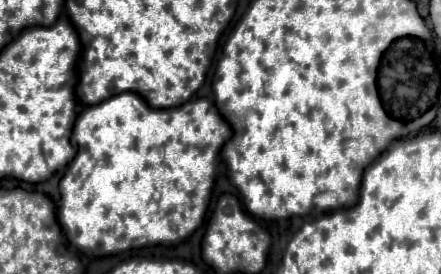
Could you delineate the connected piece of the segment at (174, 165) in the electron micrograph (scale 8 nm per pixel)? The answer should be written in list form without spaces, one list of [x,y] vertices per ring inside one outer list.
[[[122,92],[118,96],[112,96],[100,104],[92,104],[86,106],[78,120],[76,126],[72,130],[72,142],[78,144],[78,152],[74,156],[74,160],[70,162],[64,178],[60,180],[60,204],[58,204],[58,222],[66,232],[68,242],[82,254],[114,254],[114,252],[126,252],[126,250],[134,250],[134,248],[142,248],[142,246],[150,246],[150,244],[172,244],[172,242],[180,242],[184,238],[188,238],[204,220],[206,214],[206,206],[210,200],[210,190],[214,184],[214,174],[216,174],[216,166],[220,160],[220,150],[224,146],[224,142],[232,136],[232,128],[226,122],[226,118],[218,112],[216,104],[210,102],[208,98],[198,98],[198,100],[188,100],[182,106],[176,108],[150,108],[146,104],[146,100],[136,94],[136,92]]]

